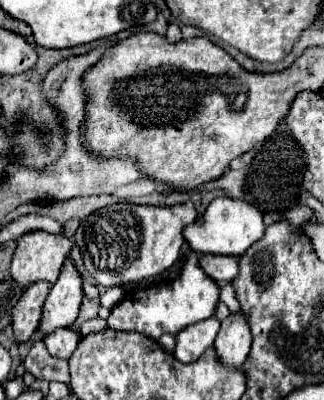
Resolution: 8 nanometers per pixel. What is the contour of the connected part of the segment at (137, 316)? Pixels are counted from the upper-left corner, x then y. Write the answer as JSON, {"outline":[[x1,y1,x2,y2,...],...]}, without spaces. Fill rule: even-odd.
{"outline":[[190,254,188,262,184,264,180,276,170,282,168,286,156,288,156,290,136,290,128,294,116,308,110,310,108,316,108,328,112,330,132,330,140,332,152,340,158,340,162,334,178,334,190,324,196,324,200,320,206,320,214,314,216,304,218,304,218,286,210,276,206,276,196,264,198,254]]}

